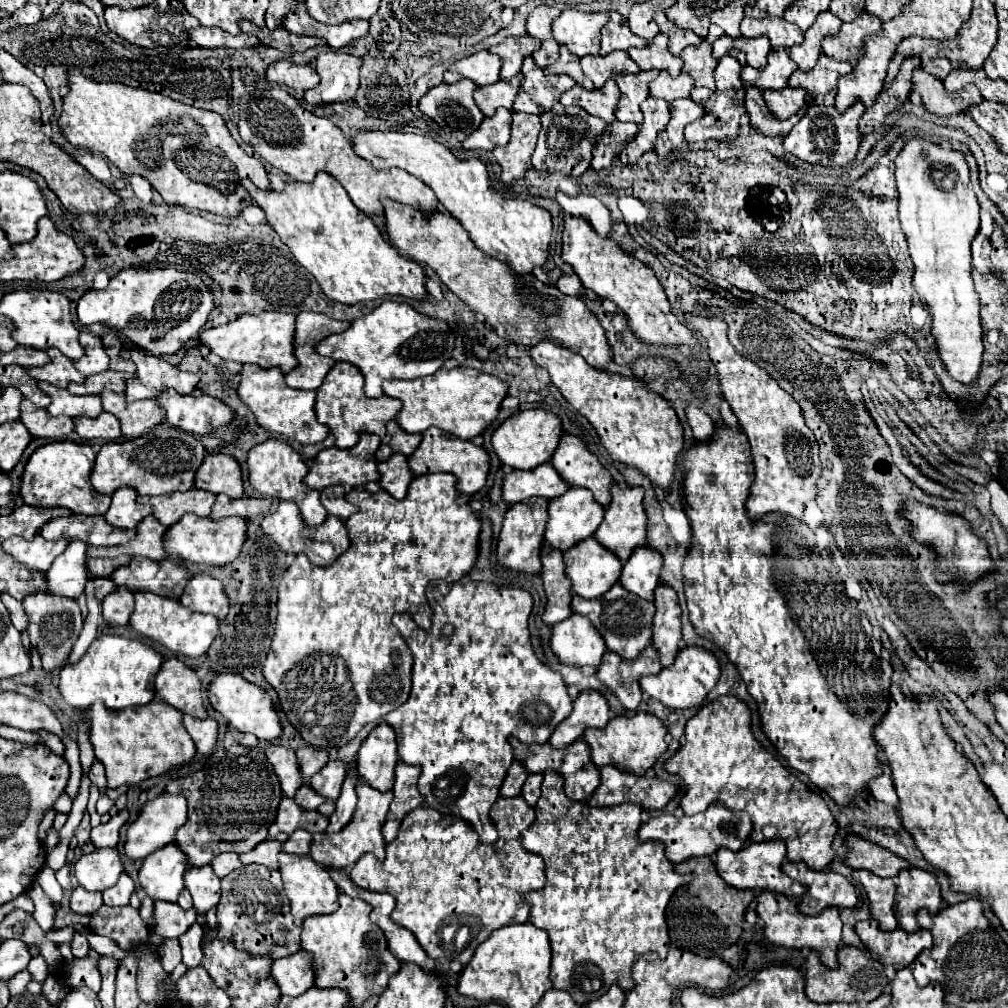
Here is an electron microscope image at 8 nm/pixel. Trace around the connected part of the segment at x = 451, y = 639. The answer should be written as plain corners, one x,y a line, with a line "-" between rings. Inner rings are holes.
463,577
451,585
443,583
443,581
433,581
427,589
427,597
429,597
429,605
433,607
433,629
427,633
423,629
419,629
415,625
415,621
409,617
409,615
393,615
393,625
399,629
401,637
405,639
405,643
409,645
411,649
411,655
413,655
413,685
411,685
411,695
407,699
405,705
401,705
397,711
391,711
385,721
395,729
395,735
397,735
397,749
399,749
399,757
401,761
409,763
409,765
419,765
421,767
421,775
419,775
419,793
423,797
423,803
435,811
439,811
441,815
453,815
453,817
459,817
463,821
467,821
475,833
479,835
479,843
483,845
491,845
497,841
497,831
491,823
491,817
489,817
489,809
491,805
497,801
497,795
499,795
499,787
503,783
503,777
513,761
513,753
511,753
511,745
509,745
509,735
517,737
523,745
533,745
533,743
547,743
553,729
571,713
571,697
567,695
567,687
563,683
563,679
551,671
549,667
545,667
533,653
533,647
531,647
531,641
529,641
529,629
527,629
527,619
529,619
529,613
531,613
531,605
533,605
533,599
527,591
523,589
517,589
517,587
505,587
505,589
499,589
491,583
475,583
471,581
469,577
-
445,625
453,625
453,633
451,635
443,635
443,627

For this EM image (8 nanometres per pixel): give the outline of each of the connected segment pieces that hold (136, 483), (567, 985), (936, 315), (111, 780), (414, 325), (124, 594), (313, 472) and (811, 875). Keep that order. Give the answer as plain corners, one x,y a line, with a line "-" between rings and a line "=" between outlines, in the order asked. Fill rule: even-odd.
161,423
161,429
155,427
137,439
105,443
95,459
91,485
101,495
111,495
121,485
133,487
139,497
189,491
193,487
193,475
203,459
205,447
193,433
185,433
169,423
=
545,771
535,815
537,819
523,833
521,843
527,851
543,857
547,883
543,889
527,893
527,903
531,905
529,921
549,933
553,949
553,987
569,991
573,1001
579,1005
587,1005
591,999
599,999
611,985
619,985
623,991
629,991
635,985
631,979
631,965
637,955
667,955
669,937
665,927
665,907
675,889
683,885
681,875
673,871
661,843
637,841
641,807
633,803
615,807
589,807
587,803
569,801
563,793
563,777
555,771
=
911,139
895,159
899,219
915,265
913,287
931,313
931,335
951,379
975,385
983,357
979,295
971,279
971,243
979,229
979,203
969,189
969,167
955,149
=
153,699
151,703
141,705
141,707
129,707
125,711
109,711
103,703
95,703
89,709
85,709
83,721
89,727
89,741
95,749
97,761
101,761
107,771
109,787
115,789
119,785
137,785
143,779
163,775
171,767
187,763
195,755
195,743
189,737
189,733
185,731
181,717
183,717
181,711
177,711
175,707
169,707
167,703
161,703
159,699
=
383,301
377,309
355,319
349,329
333,333
317,343
315,351
333,361
349,361
365,377
365,395
381,397
381,383
387,379
427,377
443,367
455,347
455,335
445,321
417,313
409,303
=
119,587
117,591
109,593
103,599
103,619
111,627
127,625
129,615
133,613
133,593
125,587
=
363,433
359,443
351,449
337,449
337,447
329,447
317,453
317,457
313,459
309,473
305,475
305,485
311,489
325,489
331,485
347,485
347,487
361,487
365,483
371,481
379,481
379,473
377,473
377,461
375,461
375,451
379,449
381,441
377,435
371,433
=
805,863
783,865
783,873
793,881
807,885
805,895
799,899
799,911
805,915
819,915
827,907
855,907
859,903
859,893
853,883
849,883
839,873
829,871
811,871

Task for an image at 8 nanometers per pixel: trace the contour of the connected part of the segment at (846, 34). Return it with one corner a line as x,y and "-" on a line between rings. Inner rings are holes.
863,11
859,19
843,23
835,37
823,41
823,53
837,61
849,61
855,67
863,55
865,37
875,33
881,35
881,29
881,21
869,17
867,11

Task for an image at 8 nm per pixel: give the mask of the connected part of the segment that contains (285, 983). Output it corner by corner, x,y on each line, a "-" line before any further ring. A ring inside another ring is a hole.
299,951
285,959
277,959
271,967
271,977
277,983
281,995
299,997
309,987
313,987
313,965
309,955

